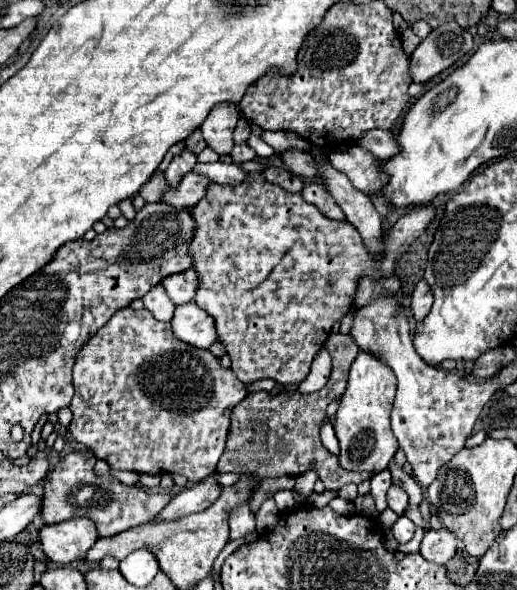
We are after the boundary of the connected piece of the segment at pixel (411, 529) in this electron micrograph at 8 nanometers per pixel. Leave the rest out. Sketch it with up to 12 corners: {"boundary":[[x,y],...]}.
{"boundary":[[399,517],[393,535],[399,543],[409,543],[415,535],[415,523]]}

